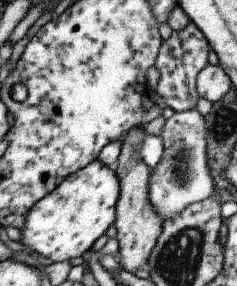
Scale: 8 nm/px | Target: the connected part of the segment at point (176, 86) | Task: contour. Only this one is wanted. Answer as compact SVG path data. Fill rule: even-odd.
M191 22L177 32L172 31L167 40L162 40L154 62L159 71L159 82L151 94L153 103L160 109L169 108L174 112L195 109L198 100L195 78L208 64L209 50L203 34Z

